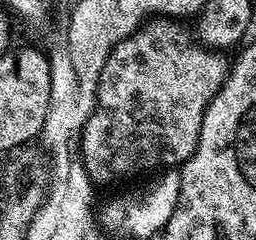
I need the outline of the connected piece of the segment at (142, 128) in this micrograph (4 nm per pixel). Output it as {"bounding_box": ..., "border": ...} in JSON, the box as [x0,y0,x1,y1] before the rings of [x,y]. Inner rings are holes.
{"bounding_box":[81,17,230,184],"border":[[[165,17],[146,22],[140,31],[123,40],[107,57],[97,86],[97,107],[81,135],[81,158],[94,184],[113,183],[116,179],[141,175],[144,171],[157,173],[162,169],[177,169],[189,160],[191,153],[195,153],[205,106],[223,85],[230,64],[227,59],[225,63],[221,56],[224,54],[216,50],[201,45],[192,47],[177,23],[180,22]]]}

